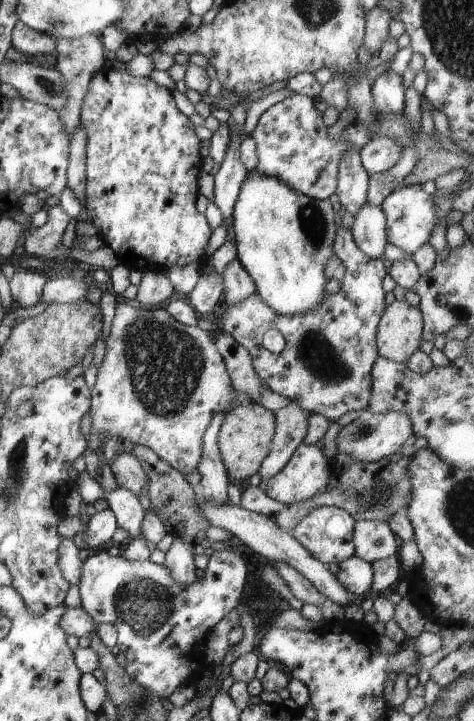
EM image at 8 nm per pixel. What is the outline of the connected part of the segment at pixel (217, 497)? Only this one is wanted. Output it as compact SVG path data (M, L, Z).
M226 413L215 414L203 436L202 460L197 470L201 474L201 481L197 491L208 503L217 505L232 504L228 499L226 487L232 481L224 466L218 446L219 430Z

